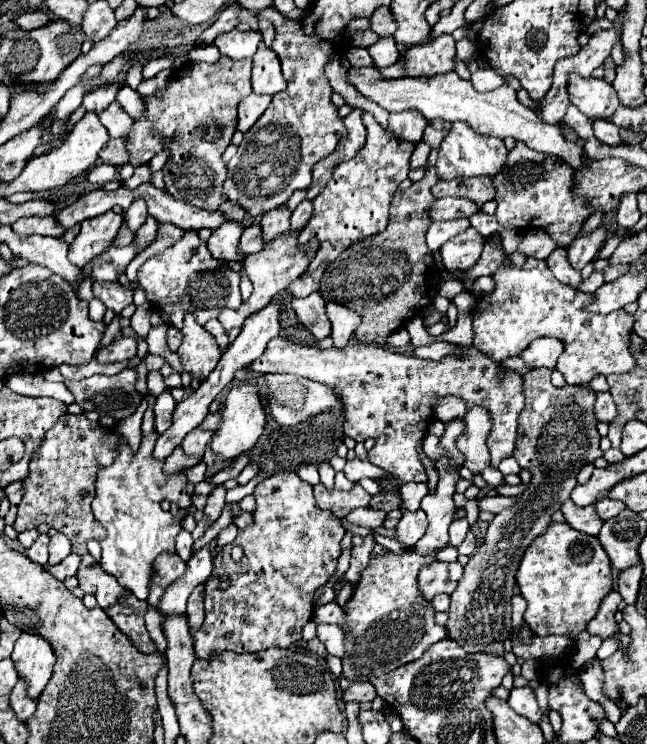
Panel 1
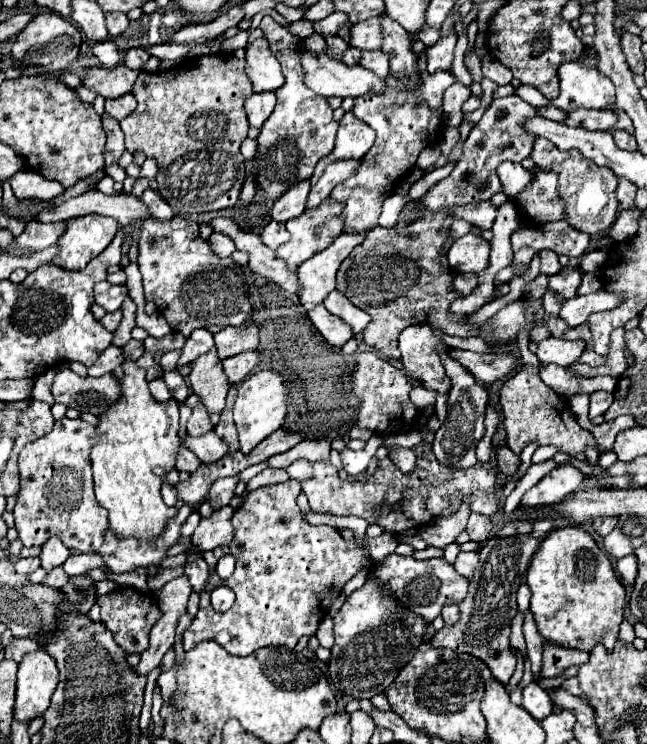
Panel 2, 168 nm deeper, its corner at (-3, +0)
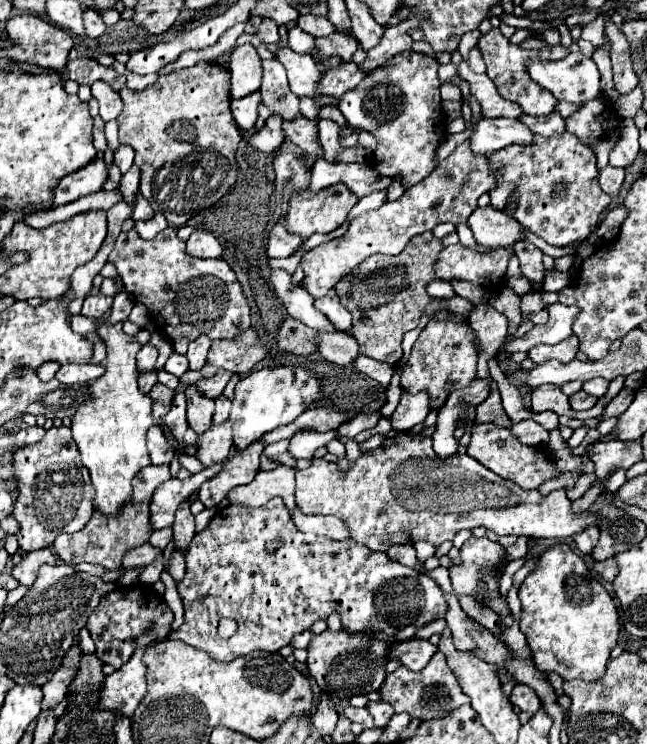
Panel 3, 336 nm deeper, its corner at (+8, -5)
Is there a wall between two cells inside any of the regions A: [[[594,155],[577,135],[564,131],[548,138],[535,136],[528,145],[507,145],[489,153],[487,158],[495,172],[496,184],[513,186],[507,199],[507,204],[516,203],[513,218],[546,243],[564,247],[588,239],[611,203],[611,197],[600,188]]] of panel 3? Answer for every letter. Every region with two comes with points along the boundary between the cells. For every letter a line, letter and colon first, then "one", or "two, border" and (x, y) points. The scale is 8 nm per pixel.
A: one

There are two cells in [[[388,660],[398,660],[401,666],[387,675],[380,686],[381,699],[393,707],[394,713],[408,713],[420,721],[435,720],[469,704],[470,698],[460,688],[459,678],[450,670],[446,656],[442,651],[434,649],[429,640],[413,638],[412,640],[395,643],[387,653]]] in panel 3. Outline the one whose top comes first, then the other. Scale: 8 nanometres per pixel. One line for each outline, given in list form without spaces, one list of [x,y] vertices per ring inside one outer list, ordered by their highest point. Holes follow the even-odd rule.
[[[413,638],[412,640],[395,643],[387,653],[388,660],[398,660],[401,666],[414,672],[422,671],[430,662],[433,647],[429,640]]]
[[[437,649],[432,651],[430,662],[422,671],[414,672],[400,666],[394,673],[387,675],[379,692],[381,699],[393,707],[394,713],[408,713],[411,718],[420,721],[435,720],[470,702],[470,698],[460,688],[459,678],[450,670],[446,656]]]

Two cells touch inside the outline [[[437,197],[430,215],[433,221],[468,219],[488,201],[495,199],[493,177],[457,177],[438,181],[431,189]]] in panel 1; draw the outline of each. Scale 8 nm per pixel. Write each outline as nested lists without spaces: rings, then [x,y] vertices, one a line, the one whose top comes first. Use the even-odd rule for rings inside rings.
[[[491,176],[457,177],[453,180],[440,179],[431,191],[432,195],[437,198],[447,196],[466,198],[482,207],[486,202],[495,199],[496,187]]]
[[[447,196],[436,199],[430,215],[433,221],[468,219],[470,216],[474,216],[479,209],[480,207],[473,200]]]

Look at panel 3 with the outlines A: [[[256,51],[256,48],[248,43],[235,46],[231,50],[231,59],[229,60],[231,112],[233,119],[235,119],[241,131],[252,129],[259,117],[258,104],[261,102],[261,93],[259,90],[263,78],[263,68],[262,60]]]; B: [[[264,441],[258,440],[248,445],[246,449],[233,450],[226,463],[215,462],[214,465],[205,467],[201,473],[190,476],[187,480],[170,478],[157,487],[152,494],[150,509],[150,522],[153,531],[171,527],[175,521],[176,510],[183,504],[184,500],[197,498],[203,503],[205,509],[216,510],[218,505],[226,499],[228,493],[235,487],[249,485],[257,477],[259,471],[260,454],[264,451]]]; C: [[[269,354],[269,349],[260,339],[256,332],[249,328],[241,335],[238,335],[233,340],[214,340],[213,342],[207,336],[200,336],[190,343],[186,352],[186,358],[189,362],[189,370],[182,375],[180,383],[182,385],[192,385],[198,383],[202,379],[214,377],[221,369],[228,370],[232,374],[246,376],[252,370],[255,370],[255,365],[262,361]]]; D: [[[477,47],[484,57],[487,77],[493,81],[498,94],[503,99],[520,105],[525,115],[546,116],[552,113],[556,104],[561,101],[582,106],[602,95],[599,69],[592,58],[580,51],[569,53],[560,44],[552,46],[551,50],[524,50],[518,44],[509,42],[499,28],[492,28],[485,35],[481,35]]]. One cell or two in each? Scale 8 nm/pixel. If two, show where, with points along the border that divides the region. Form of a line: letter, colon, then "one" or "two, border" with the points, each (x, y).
A: two, border (258, 91), (255, 90), (243, 97), (231, 100)
B: two, border (224, 463), (220, 471), (208, 478), (197, 489), (195, 497)
C: two, border (212, 342), (206, 355), (205, 363), (198, 370), (189, 369)
D: two, border (568, 53), (558, 59), (531, 57), (524, 66), (527, 74), (558, 102)

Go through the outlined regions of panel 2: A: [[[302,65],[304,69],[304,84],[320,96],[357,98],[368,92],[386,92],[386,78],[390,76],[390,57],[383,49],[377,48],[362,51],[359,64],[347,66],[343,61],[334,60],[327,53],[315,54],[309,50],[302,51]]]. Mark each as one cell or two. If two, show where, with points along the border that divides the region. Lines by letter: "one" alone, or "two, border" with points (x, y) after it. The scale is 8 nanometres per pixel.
A: two, border (358, 64), (368, 67), (376, 75), (382, 76), (385, 79)

